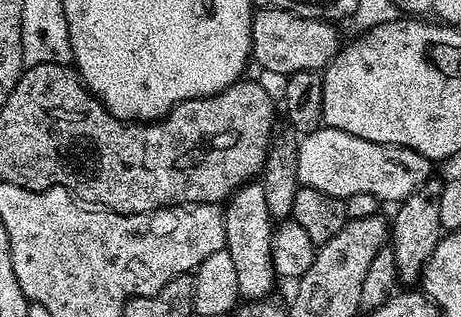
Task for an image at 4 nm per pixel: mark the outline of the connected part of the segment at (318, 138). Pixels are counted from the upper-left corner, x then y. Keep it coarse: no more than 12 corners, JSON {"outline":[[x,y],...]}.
{"outline":[[316,128],[300,187],[400,202],[434,175],[423,154]]}

